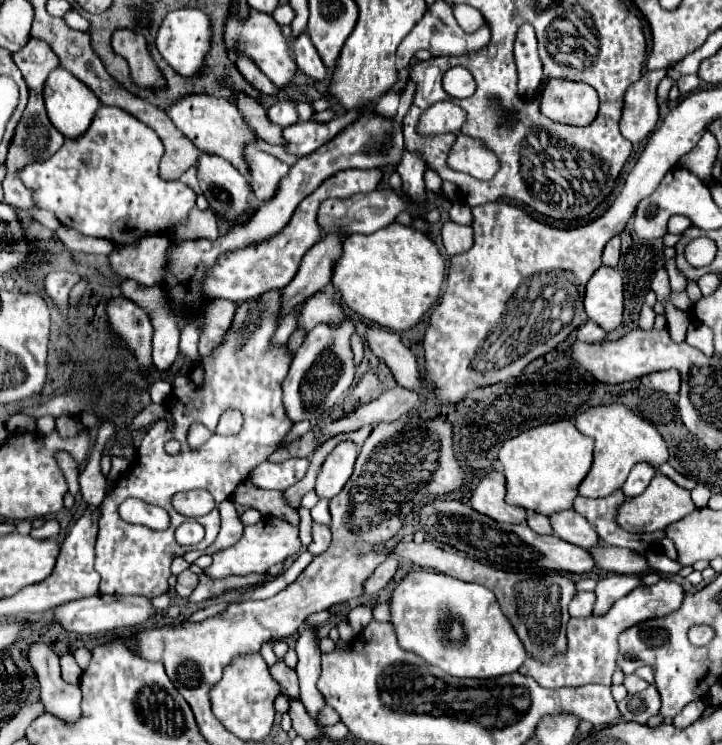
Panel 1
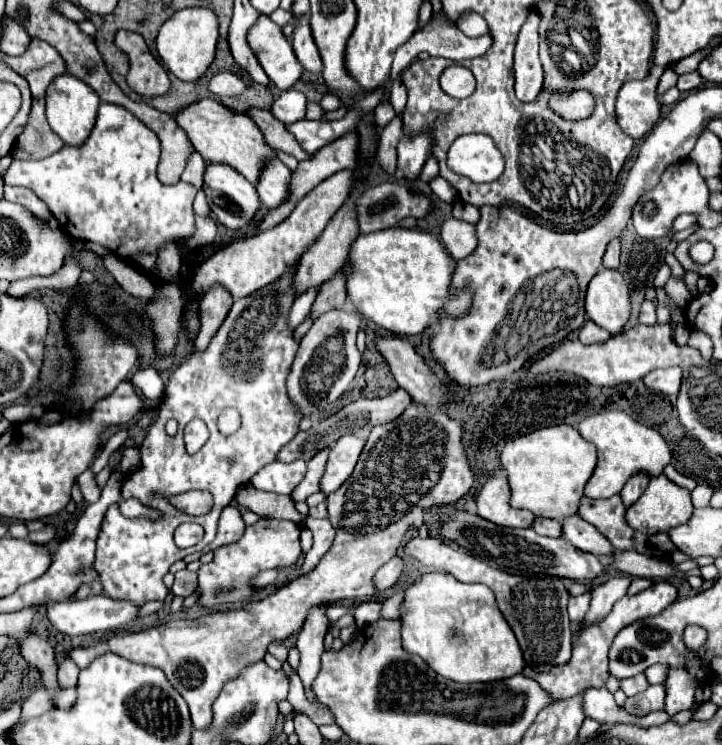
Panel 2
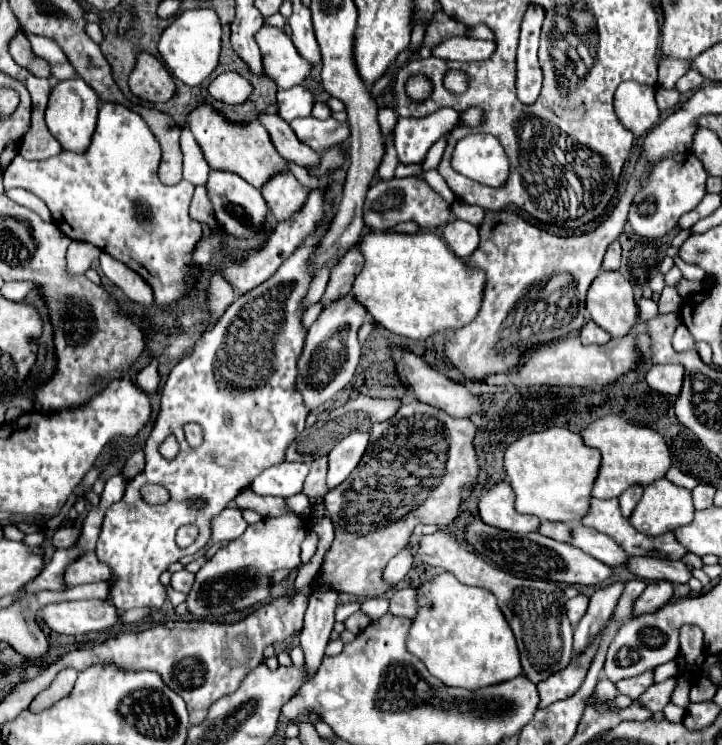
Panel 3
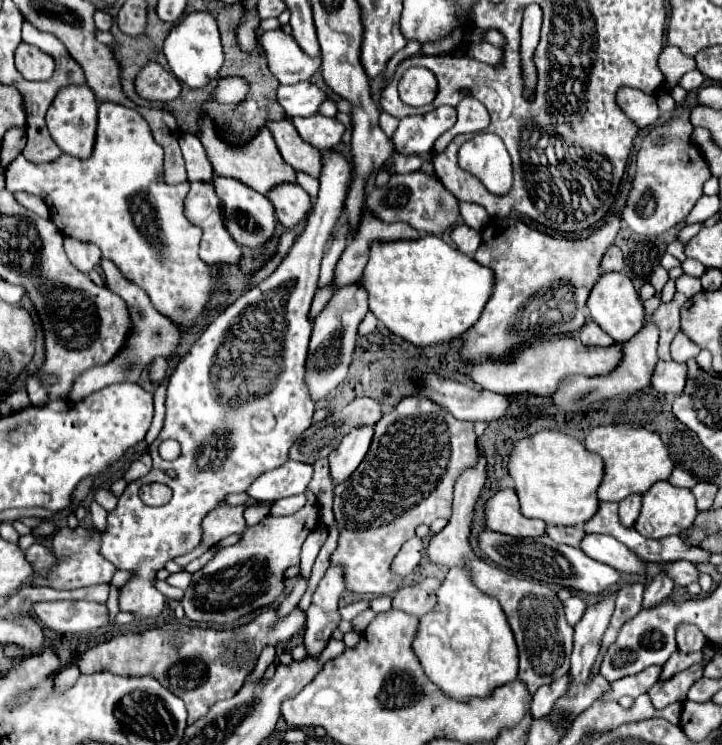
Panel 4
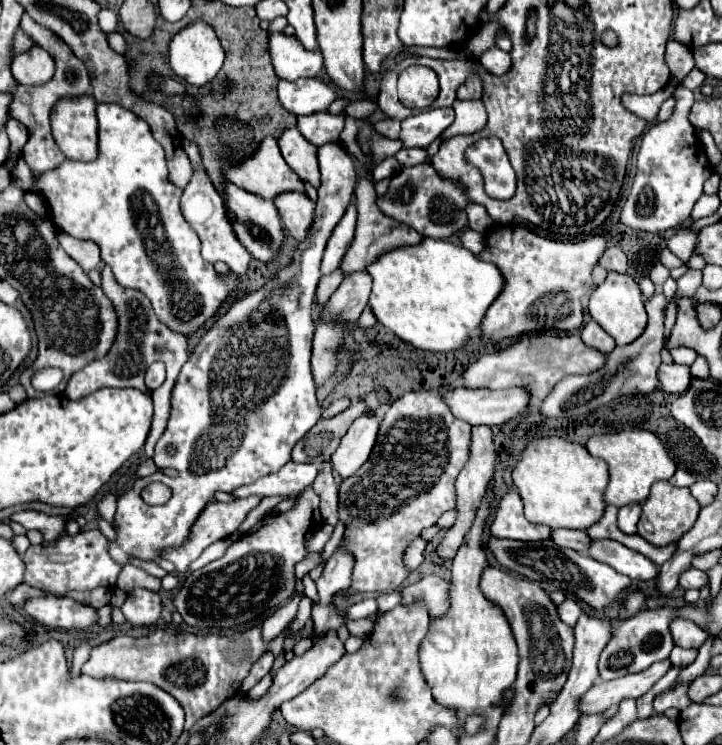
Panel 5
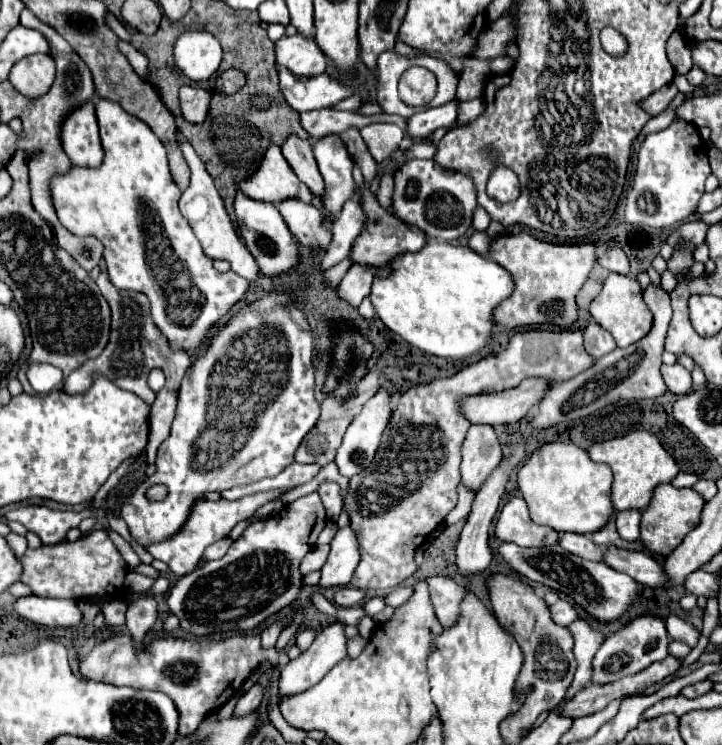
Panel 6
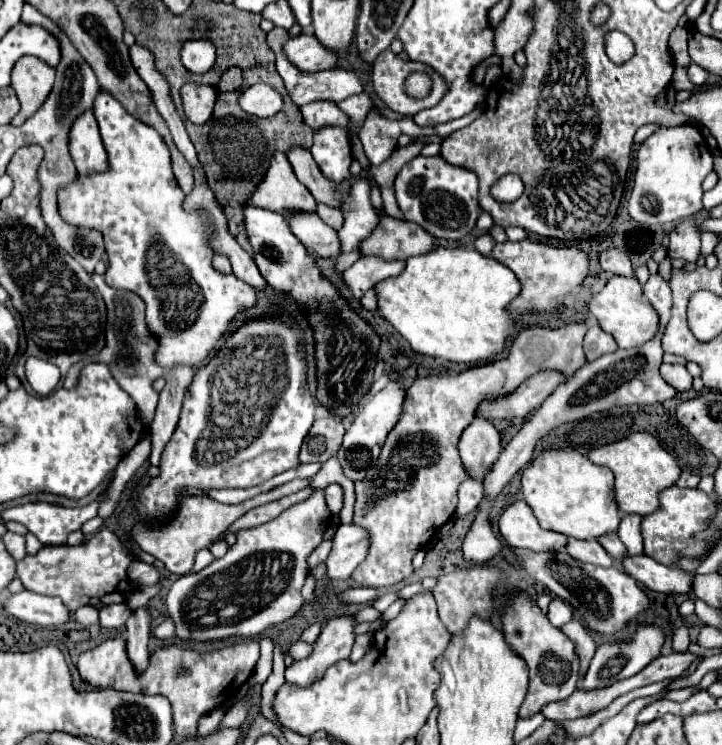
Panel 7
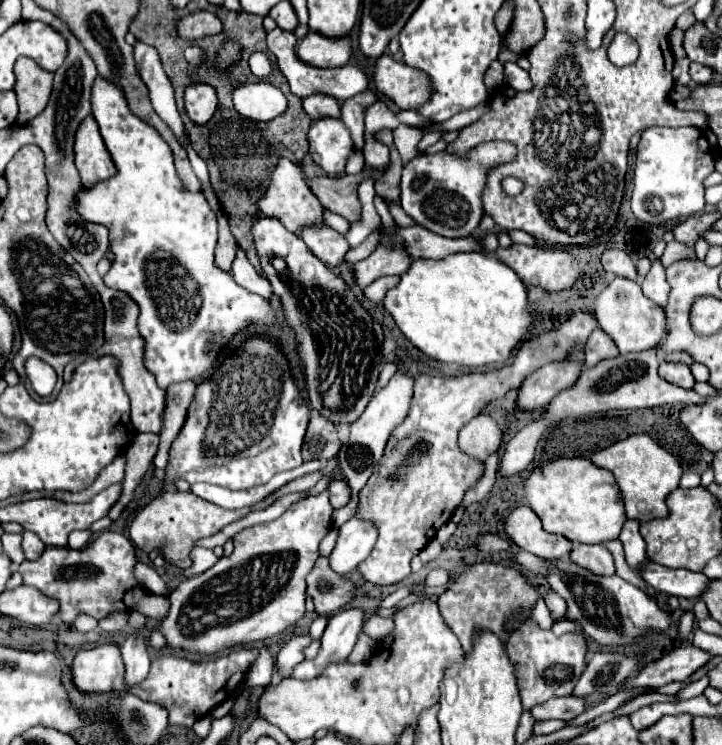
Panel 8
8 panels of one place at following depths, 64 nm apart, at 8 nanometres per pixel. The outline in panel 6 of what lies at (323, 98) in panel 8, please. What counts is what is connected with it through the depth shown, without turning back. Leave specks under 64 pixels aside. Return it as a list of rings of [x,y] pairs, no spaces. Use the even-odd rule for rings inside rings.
[[[320,108],[320,110],[310,110],[300,114],[302,128],[312,134],[314,140],[326,136],[326,134],[342,134],[348,128],[362,128],[366,124],[376,122],[397,124],[404,133],[407,131],[406,119],[398,115],[382,113],[374,116],[364,116],[352,114],[352,112],[340,112],[334,108]]]

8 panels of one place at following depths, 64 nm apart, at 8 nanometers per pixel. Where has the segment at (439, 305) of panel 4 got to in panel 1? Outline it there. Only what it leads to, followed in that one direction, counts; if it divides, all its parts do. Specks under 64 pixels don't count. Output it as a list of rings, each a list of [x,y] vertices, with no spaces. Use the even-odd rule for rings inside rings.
[[[394,222],[374,234],[350,234],[346,238],[346,244],[342,244],[342,250],[344,254],[336,262],[332,274],[334,288],[340,292],[342,302],[348,308],[382,328],[390,328],[394,332],[406,332],[410,328],[416,328],[440,296],[442,280],[446,276],[446,260],[438,246],[432,242],[432,238],[416,228]]]

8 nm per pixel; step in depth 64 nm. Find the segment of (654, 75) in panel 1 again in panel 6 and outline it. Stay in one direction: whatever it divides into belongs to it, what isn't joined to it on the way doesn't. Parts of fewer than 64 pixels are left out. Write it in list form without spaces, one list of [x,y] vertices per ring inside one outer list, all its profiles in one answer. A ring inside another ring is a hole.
[[[673,83],[663,86],[658,92],[654,92],[650,98],[642,100],[642,108],[644,108],[646,112],[650,112],[652,116],[656,116],[656,114],[664,112],[664,110],[670,106],[670,102],[674,100],[678,92],[677,87]]]

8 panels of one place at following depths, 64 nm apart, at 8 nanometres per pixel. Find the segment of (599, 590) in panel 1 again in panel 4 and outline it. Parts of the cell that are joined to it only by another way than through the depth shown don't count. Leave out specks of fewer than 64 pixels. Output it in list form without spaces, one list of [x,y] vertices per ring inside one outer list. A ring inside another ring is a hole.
[[[610,594],[610,596],[602,596],[594,606],[590,606],[584,616],[580,618],[580,622],[574,626],[574,652],[572,652],[572,668],[570,668],[570,686],[566,690],[566,694],[562,698],[558,698],[558,702],[554,702],[552,706],[552,712],[550,712],[550,720],[556,728],[566,728],[580,712],[584,712],[586,708],[590,708],[596,698],[602,696],[602,690],[606,690],[608,682],[596,674],[592,678],[592,666],[600,654],[600,648],[602,648],[602,638],[604,638],[604,632],[610,624],[610,618],[612,618],[612,612],[614,612],[614,600],[616,596]]]

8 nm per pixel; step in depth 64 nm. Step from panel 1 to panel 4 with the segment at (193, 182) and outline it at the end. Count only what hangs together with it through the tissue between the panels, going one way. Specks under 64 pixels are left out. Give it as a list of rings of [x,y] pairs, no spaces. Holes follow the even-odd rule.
[[[182,134],[180,136],[180,148],[186,160],[186,170],[188,170],[188,180],[212,180],[212,164],[206,156],[206,150],[202,142],[192,136],[192,134]]]

